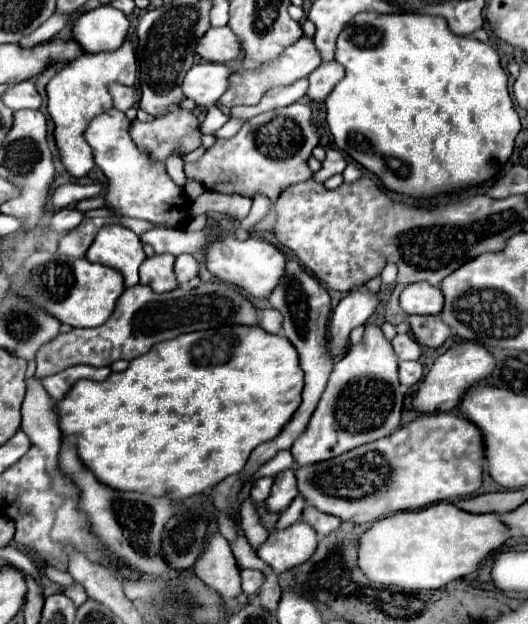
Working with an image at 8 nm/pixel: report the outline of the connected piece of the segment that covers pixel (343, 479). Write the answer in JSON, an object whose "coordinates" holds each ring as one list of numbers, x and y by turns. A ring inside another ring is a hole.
{"coordinates":[[458,412,420,414,386,438,296,470,298,490,312,506,354,524,368,524,394,512,472,496,482,486,482,474,482,432]]}

